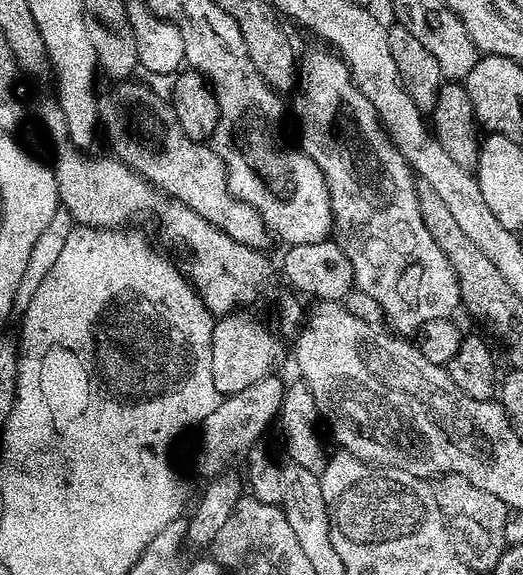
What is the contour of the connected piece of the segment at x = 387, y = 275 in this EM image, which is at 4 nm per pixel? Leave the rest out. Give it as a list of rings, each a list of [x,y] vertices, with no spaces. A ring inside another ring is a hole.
[[[324,52],[308,53],[303,60],[301,57],[296,72],[298,132],[302,135],[300,152],[316,162],[326,179],[334,215],[332,236],[351,262],[354,288],[380,302],[380,310],[384,310],[389,327],[395,333],[417,333],[428,322],[453,317],[453,312],[459,311],[461,291],[457,274],[428,232],[424,204],[418,201],[419,185],[406,160],[378,121],[372,102],[368,102],[368,98],[364,98],[364,94],[360,94],[358,87],[350,81],[346,63],[336,54],[329,55]]]

